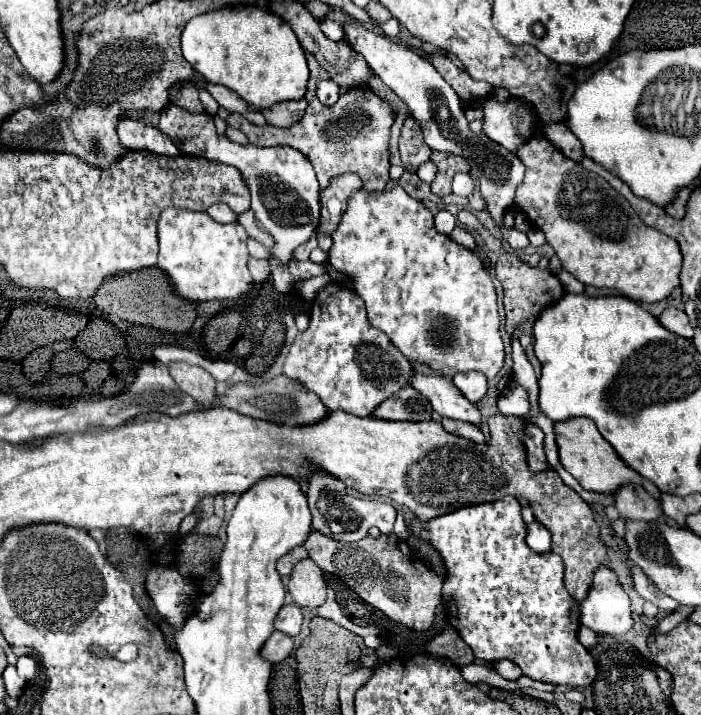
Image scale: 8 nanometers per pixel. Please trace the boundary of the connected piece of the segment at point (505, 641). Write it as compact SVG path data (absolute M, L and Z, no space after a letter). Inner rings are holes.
M506 496L496 502L486 502L478 506L466 506L456 512L438 516L428 524L418 518L408 522L408 528L420 538L428 540L442 556L446 566L446 580L442 587L442 605L446 620L452 624L462 640L472 648L474 656L484 662L494 662L508 658L516 662L524 676L542 682L554 682L558 686L586 688L596 678L596 664L590 652L578 642L576 632L580 622L576 622L578 602L568 596L564 588L564 564L554 552L538 554L528 548L524 534L526 524L520 514L520 504L516 498Z

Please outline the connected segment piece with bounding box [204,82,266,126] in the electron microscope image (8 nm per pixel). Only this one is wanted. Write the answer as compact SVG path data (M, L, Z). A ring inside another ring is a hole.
M204 82L204 90L208 90L208 92L212 94L212 98L214 98L220 106L224 106L226 110L230 110L230 112L240 112L244 118L248 118L250 122L254 122L254 124L258 124L258 126L264 126L264 124L266 124L266 118L264 118L260 112L250 110L248 104L246 104L244 100L240 100L232 90L228 90L228 88L220 86L220 84L212 84L212 82Z

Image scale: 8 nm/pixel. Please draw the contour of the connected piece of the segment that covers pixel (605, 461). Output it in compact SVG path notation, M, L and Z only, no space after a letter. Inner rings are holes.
M570 418L570 420L558 422L554 426L554 432L556 432L556 442L558 442L562 466L580 482L580 486L584 490L614 494L624 484L634 484L634 482L638 484L640 482L648 494L652 494L654 498L660 498L660 490L650 480L644 480L636 470L628 468L628 464L624 464L624 460L618 458L616 450L598 432L594 420Z

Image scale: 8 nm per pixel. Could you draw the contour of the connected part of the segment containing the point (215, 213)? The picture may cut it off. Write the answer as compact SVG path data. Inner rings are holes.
M212 204L212 206L208 208L208 214L210 214L216 222L222 222L222 224L226 224L226 222L236 222L234 210L232 210L230 206L226 206L226 204Z

